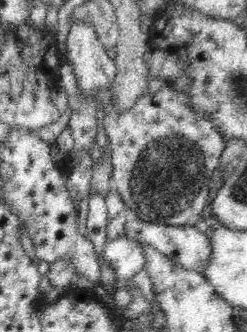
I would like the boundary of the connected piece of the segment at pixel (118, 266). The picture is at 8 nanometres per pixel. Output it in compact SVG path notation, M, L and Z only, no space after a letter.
M123 236L105 244L102 263L114 270L117 279L123 282L131 280L145 267L146 258L140 244Z

